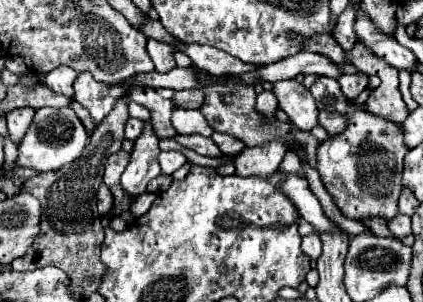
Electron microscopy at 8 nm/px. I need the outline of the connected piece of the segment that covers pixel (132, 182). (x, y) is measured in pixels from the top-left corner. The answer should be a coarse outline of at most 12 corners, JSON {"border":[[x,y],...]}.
{"border":[[145,121],[131,163],[121,175],[127,195],[139,197],[161,173],[159,139]]}

